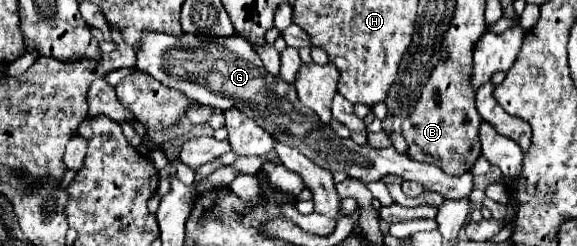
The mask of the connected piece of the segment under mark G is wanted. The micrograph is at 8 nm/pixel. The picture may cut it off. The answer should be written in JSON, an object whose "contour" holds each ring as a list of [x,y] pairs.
{"contour":[[[145,32],[141,44],[137,46],[137,68],[157,78],[165,86],[181,90],[187,98],[203,106],[217,110],[237,106],[275,140],[299,148],[299,152],[329,172],[345,172],[347,176],[359,178],[361,182],[375,182],[385,174],[397,174],[403,180],[415,180],[423,184],[427,190],[437,192],[447,200],[461,200],[471,194],[473,176],[469,172],[461,176],[449,176],[433,164],[421,164],[411,160],[407,154],[395,152],[395,148],[373,150],[369,146],[355,144],[351,138],[337,138],[329,124],[323,124],[317,114],[313,114],[313,110],[301,104],[293,84],[283,82],[281,78],[263,70],[255,50],[239,34],[229,38],[199,38],[195,34],[171,36]]]}

